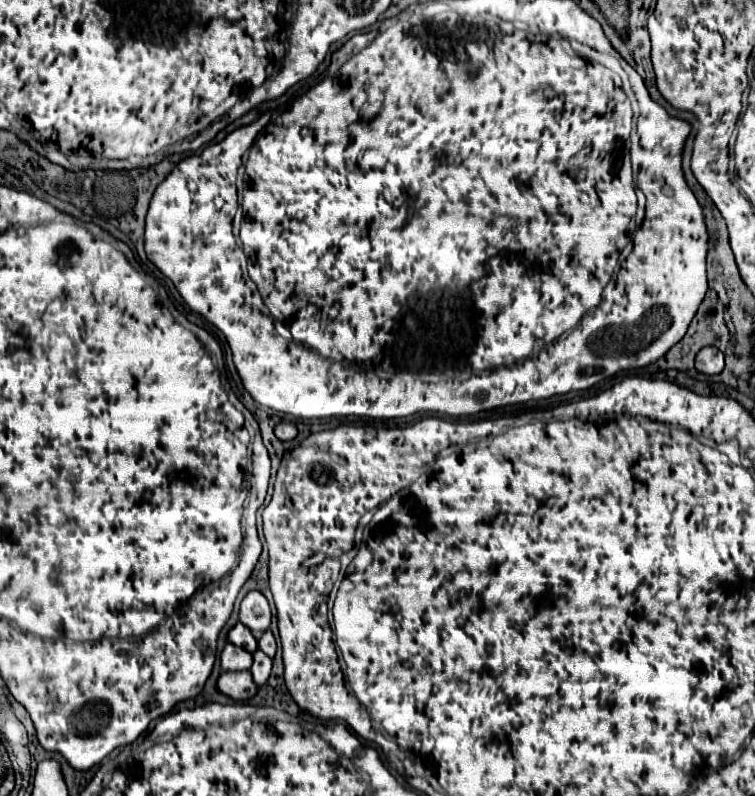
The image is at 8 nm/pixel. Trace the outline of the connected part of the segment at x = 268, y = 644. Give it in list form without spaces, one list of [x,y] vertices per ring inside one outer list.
[[[265,631],[265,633],[263,633],[263,637],[259,639],[259,649],[261,649],[265,655],[269,655],[269,657],[275,655],[275,637],[273,637],[271,631]]]

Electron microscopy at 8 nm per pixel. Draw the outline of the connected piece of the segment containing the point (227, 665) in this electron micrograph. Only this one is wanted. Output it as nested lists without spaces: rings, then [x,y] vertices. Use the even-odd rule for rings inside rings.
[[[231,643],[225,645],[221,653],[223,671],[247,671],[251,663],[253,663],[253,655],[249,651],[243,651],[241,647],[235,647]]]

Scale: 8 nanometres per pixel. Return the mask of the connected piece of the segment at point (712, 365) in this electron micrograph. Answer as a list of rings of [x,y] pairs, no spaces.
[[[703,347],[695,357],[695,369],[703,375],[719,375],[723,367],[723,353],[717,347]]]

